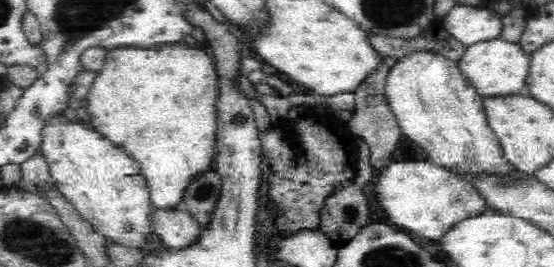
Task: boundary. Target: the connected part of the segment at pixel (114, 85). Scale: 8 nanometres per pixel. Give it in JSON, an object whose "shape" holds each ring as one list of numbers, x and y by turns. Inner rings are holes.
{"shape":[[184,38,152,48,113,49,108,51,85,98,84,118,139,166,138,173,145,179,152,202,148,216,151,230,171,248,181,248,194,241,202,228,199,221,182,207,181,201,189,179,198,172,211,169,215,158,219,75,211,56,196,45,189,46]]}

